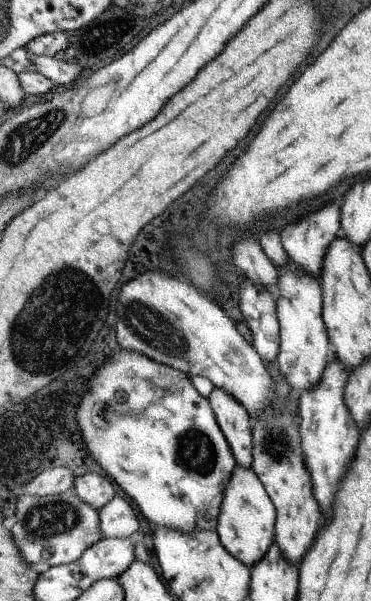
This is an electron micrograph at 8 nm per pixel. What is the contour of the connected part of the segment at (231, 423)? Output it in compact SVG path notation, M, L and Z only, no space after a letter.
M214 388L208 397L215 411L216 420L228 440L229 446L235 455L237 465L250 468L253 462L253 438L251 438L252 426L249 426L249 416L245 406L237 402L231 394L225 390Z

